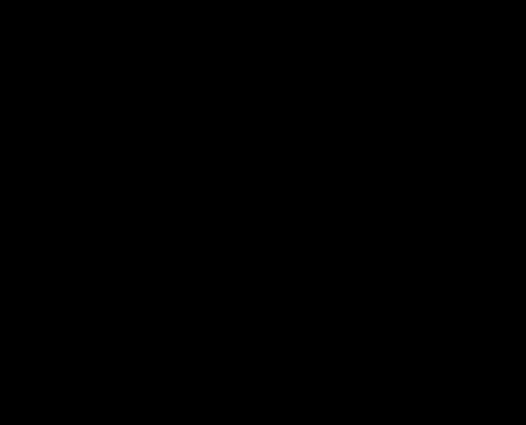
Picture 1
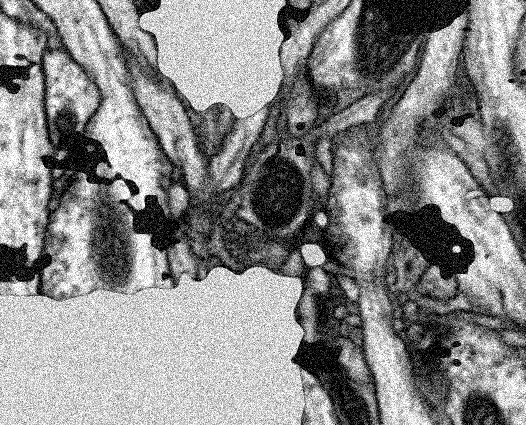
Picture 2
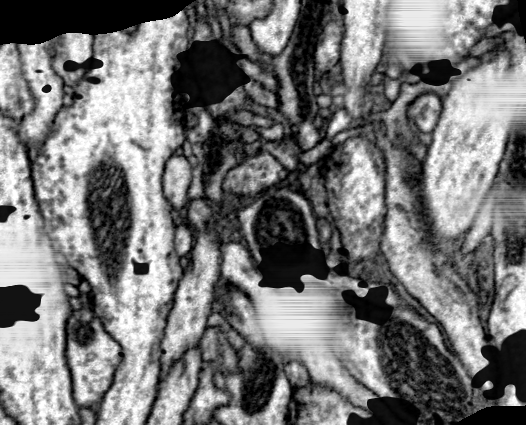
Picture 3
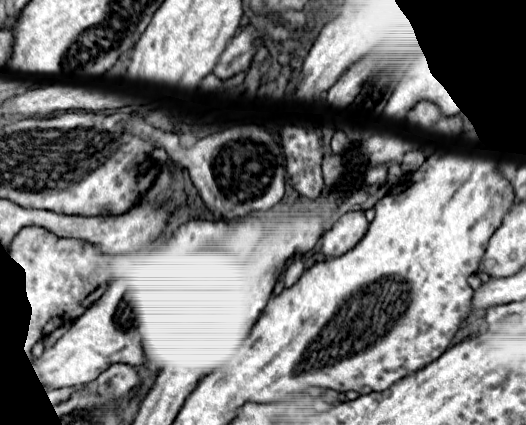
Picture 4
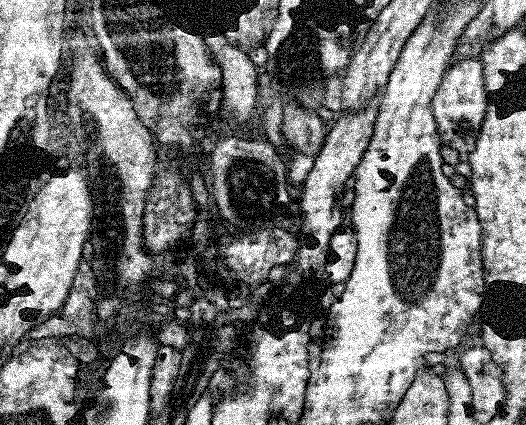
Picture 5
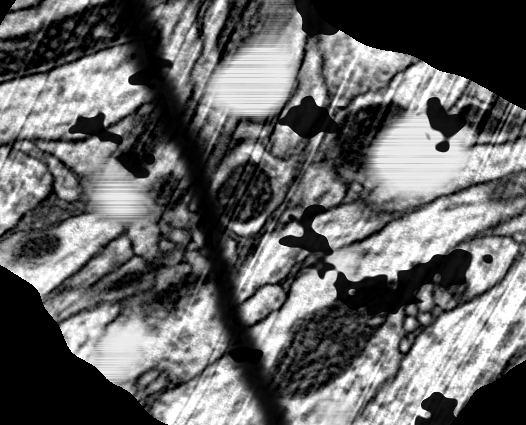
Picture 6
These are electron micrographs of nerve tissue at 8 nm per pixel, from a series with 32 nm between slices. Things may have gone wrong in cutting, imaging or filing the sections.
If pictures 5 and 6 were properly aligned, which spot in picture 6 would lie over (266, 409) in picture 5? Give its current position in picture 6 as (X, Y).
(163, 352)

